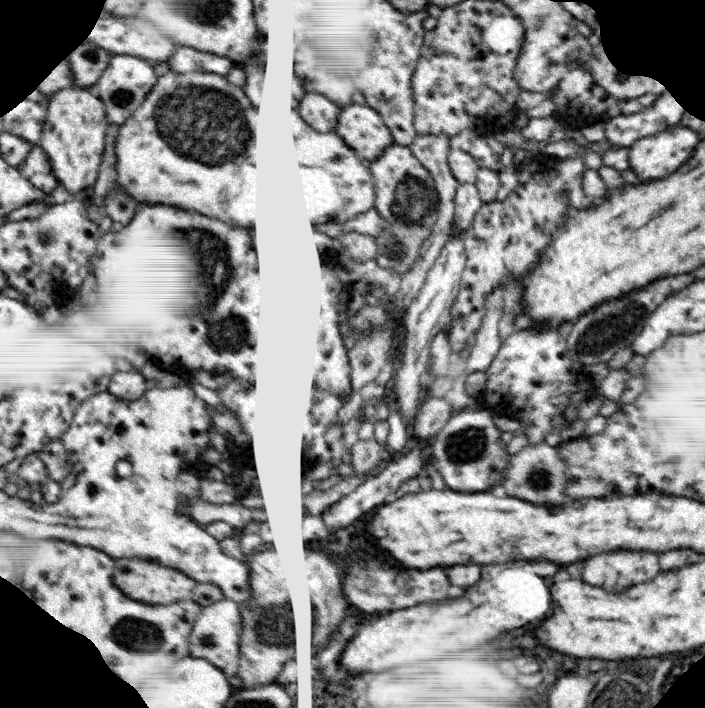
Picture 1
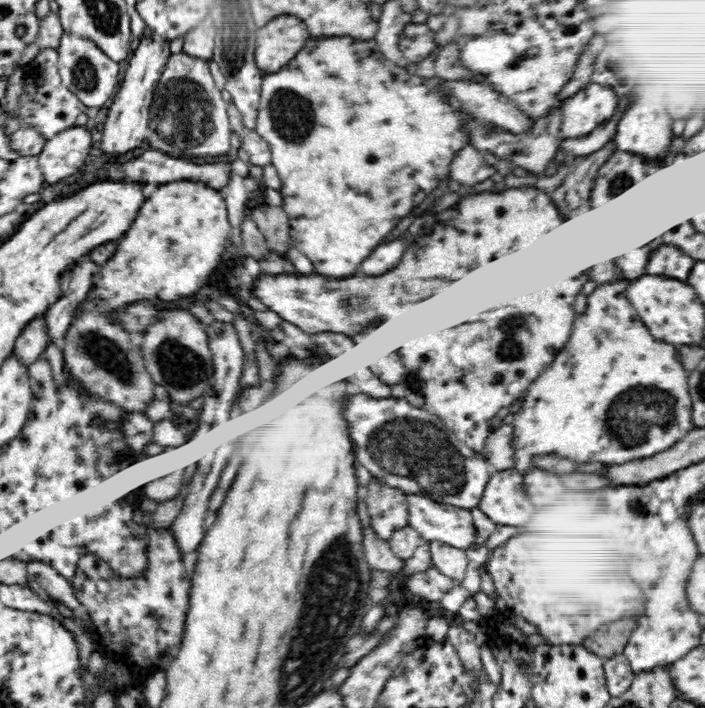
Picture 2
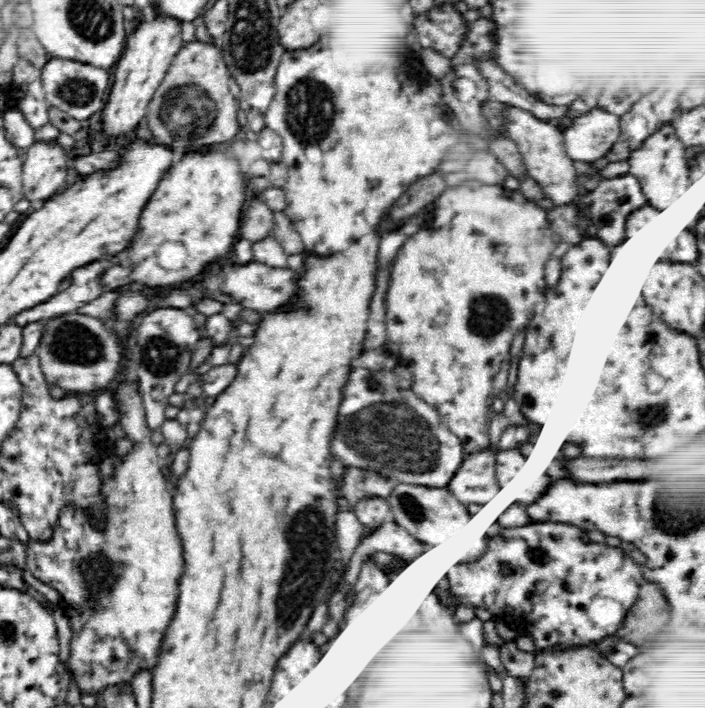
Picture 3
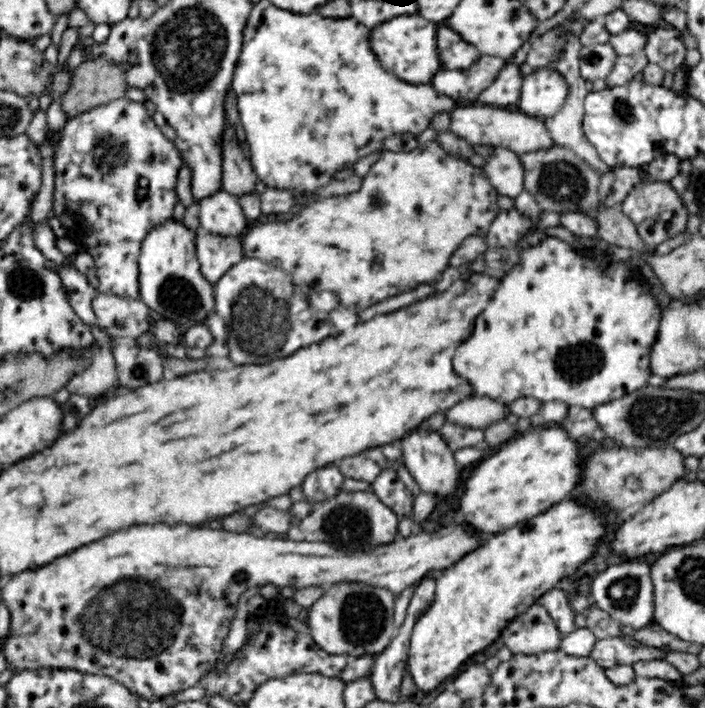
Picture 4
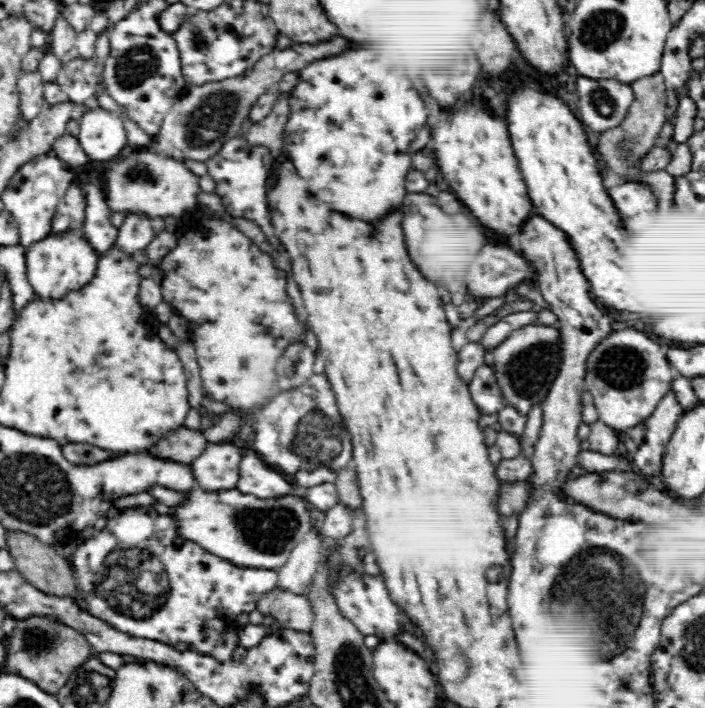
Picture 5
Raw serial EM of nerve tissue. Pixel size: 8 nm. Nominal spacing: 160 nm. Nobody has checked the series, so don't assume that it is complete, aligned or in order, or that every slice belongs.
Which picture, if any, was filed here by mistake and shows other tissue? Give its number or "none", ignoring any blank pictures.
none

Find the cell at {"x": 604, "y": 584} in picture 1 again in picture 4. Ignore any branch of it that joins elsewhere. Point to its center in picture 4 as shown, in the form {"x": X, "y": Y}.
{"x": 298, "y": 701}

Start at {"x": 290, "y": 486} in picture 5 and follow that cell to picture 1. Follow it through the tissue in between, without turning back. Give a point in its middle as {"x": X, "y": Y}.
{"x": 361, "y": 127}

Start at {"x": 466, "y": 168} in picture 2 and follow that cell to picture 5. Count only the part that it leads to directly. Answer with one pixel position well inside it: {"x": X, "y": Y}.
{"x": 141, "y": 182}

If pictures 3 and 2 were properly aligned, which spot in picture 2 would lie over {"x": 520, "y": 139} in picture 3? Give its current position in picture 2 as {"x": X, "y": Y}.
{"x": 510, "y": 134}

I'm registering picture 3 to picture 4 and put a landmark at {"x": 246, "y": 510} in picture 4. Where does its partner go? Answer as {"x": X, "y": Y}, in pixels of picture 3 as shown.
{"x": 182, "y": 453}

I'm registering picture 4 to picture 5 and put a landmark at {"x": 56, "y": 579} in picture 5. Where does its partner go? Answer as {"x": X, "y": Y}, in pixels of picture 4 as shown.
{"x": 103, "y": 78}

